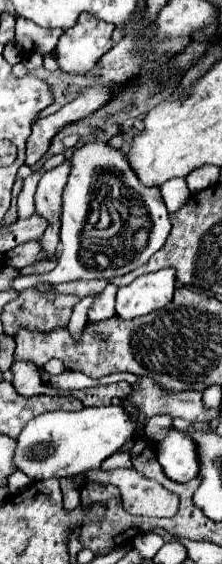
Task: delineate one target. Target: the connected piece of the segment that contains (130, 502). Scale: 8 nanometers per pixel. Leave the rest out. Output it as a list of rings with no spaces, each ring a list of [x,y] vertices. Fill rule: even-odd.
[[[116,469],[86,473],[86,477],[74,477],[76,485],[94,481],[102,485],[116,485],[120,489],[122,503],[128,513],[144,517],[174,517],[178,511],[178,497],[164,489],[158,481],[142,477],[136,469]]]

